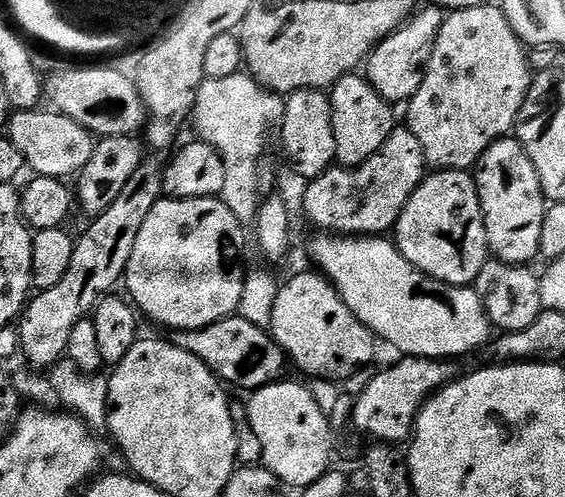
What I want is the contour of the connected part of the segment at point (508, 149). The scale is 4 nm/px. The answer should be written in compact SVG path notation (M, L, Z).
M505 136L491 145L479 158L475 167L475 183L483 216L487 249L497 254L501 263L523 267L539 253L541 222L546 209L538 193L536 170L515 137Z

